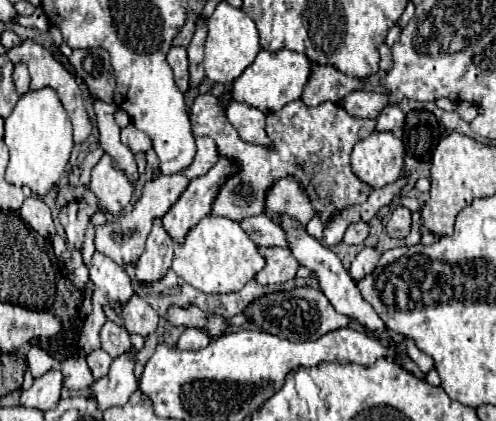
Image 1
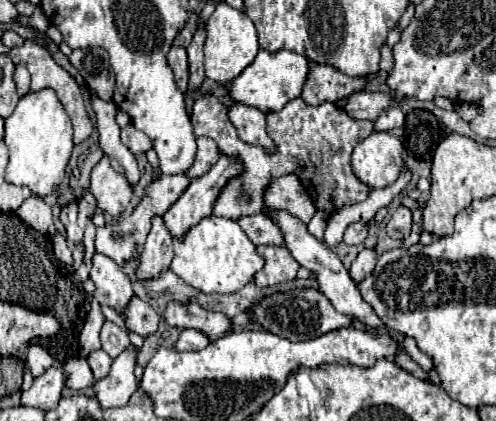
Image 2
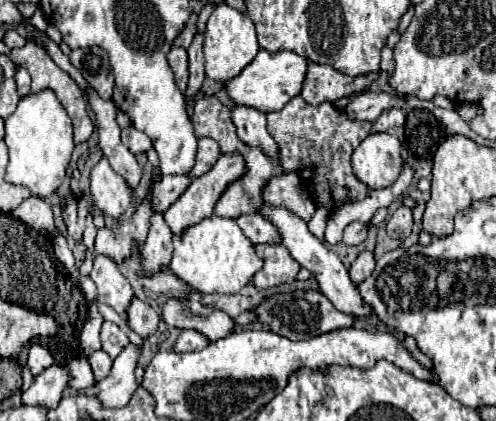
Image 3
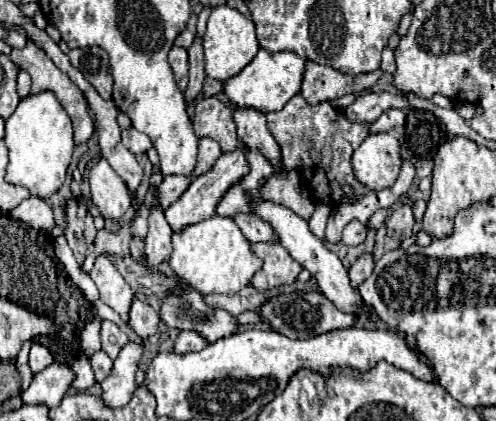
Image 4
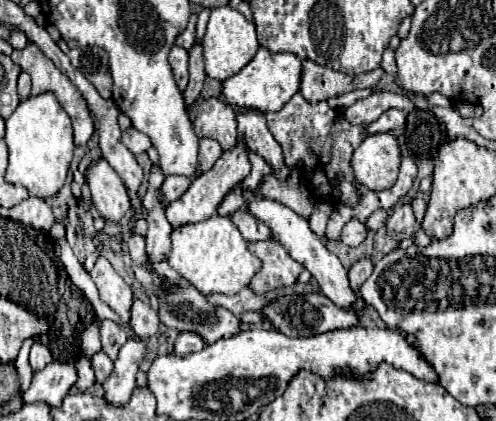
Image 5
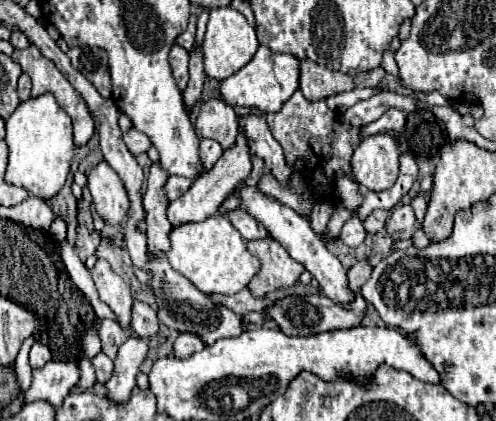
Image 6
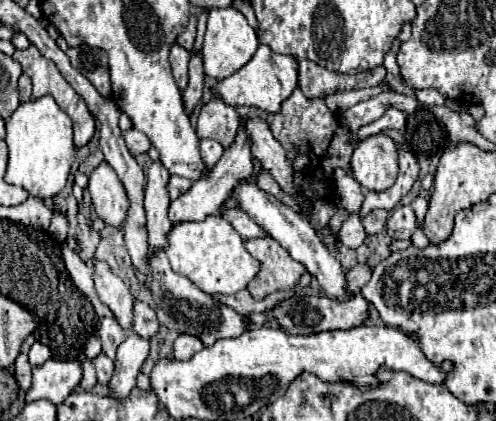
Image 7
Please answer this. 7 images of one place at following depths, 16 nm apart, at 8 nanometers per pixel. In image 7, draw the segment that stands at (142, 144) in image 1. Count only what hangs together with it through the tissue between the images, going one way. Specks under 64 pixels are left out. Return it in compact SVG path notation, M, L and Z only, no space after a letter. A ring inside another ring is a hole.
M136 128L128 130L128 132L124 134L124 138L126 138L126 146L128 146L128 150L132 152L132 156L144 154L144 152L148 152L148 148L150 148L148 136L142 134L142 132L138 132Z

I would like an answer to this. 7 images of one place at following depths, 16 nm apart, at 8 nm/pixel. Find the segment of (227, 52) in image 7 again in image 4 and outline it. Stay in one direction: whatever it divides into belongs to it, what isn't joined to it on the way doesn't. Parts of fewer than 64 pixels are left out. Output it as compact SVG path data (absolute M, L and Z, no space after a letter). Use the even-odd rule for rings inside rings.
M216 6L212 10L202 46L204 46L204 58L206 58L206 74L220 82L236 76L256 56L260 48L252 20L248 20L244 14L240 14L230 6Z

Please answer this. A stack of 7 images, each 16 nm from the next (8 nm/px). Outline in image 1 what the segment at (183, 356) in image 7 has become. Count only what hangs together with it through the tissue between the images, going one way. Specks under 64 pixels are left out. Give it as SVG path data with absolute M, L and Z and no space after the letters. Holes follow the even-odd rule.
M186 328L178 342L176 342L176 348L180 350L200 350L200 348L206 348L210 344L210 336L202 330L196 330L196 328Z

